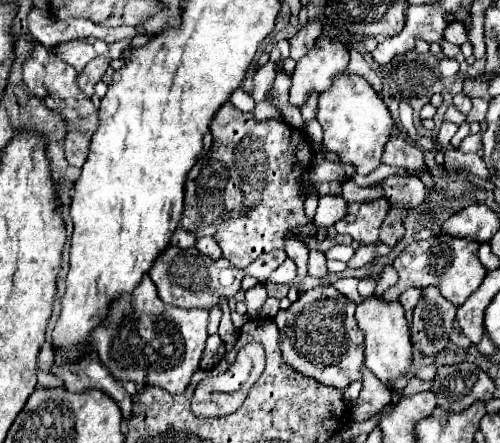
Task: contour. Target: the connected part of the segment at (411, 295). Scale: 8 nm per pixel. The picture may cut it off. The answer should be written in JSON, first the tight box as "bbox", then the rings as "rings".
{"bbox":[400,288,422,310],"rings":[[[410,288],[410,290],[406,290],[406,292],[400,294],[400,302],[402,302],[402,306],[406,310],[414,310],[416,302],[420,300],[420,296],[422,296],[422,292],[418,288]]]}

